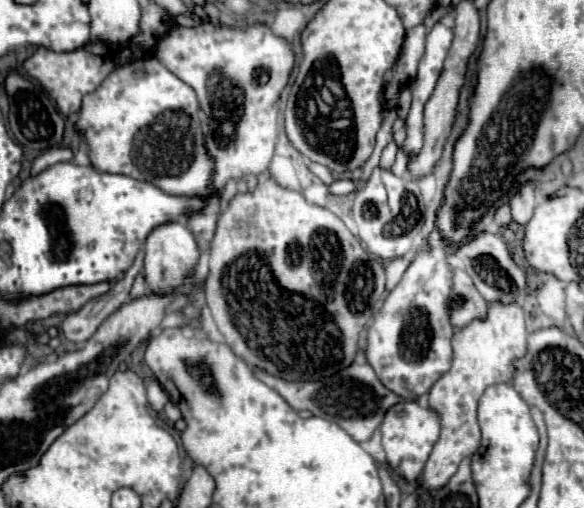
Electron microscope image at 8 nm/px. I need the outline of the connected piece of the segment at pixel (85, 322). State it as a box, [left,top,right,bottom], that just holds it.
[62,252,144,342]

